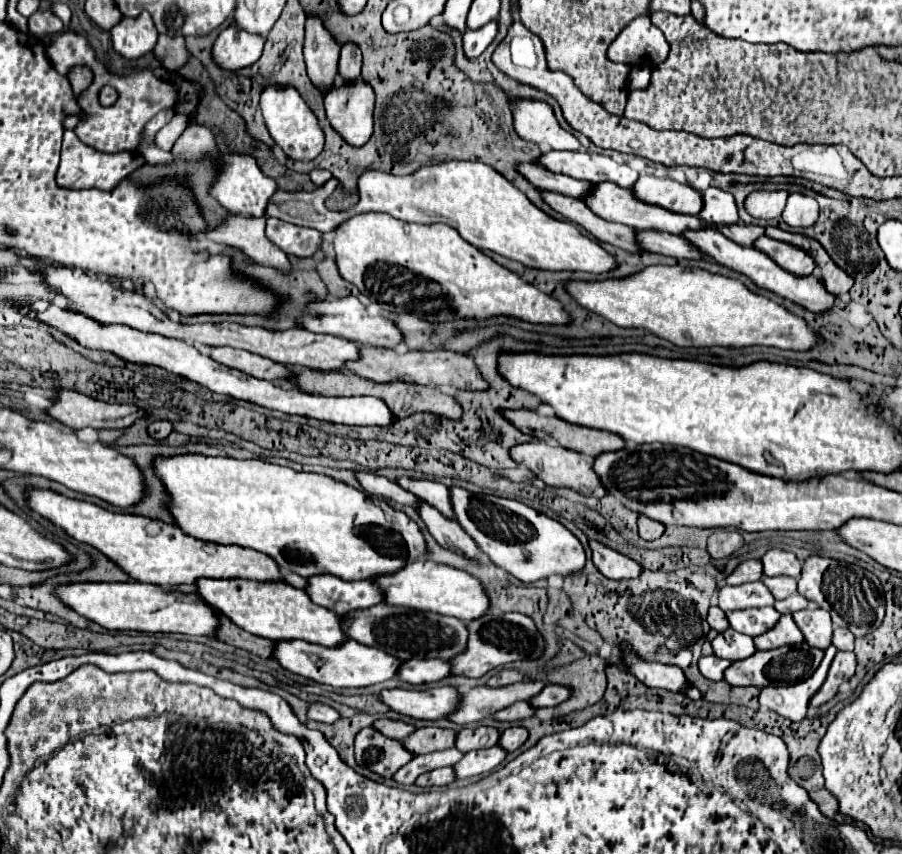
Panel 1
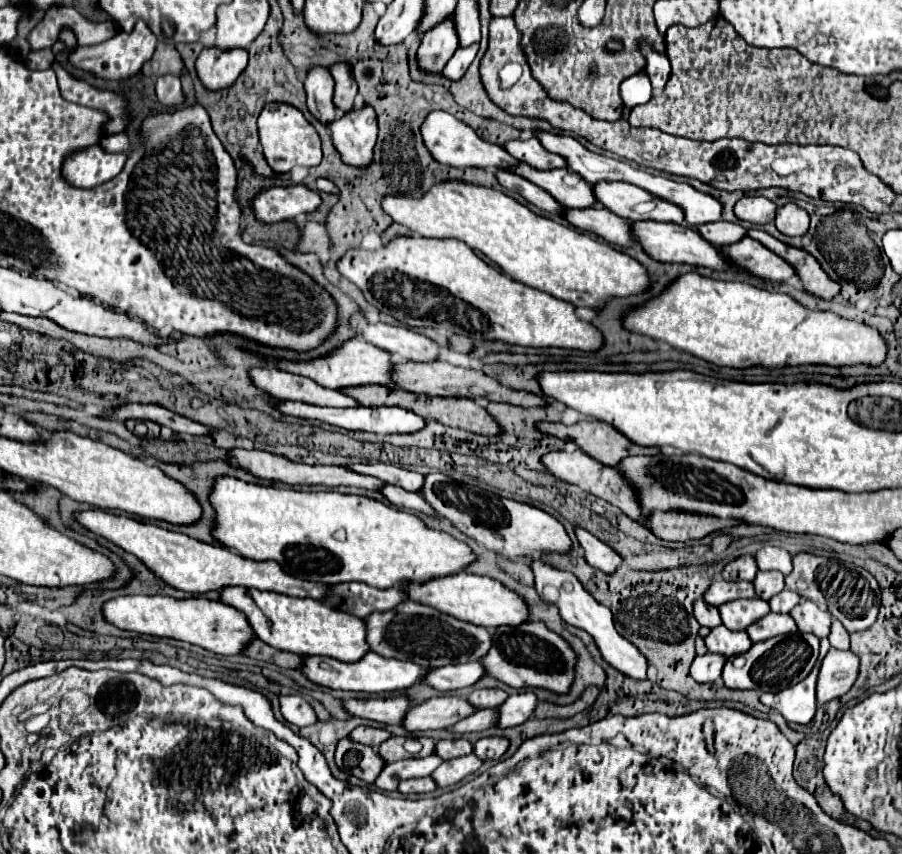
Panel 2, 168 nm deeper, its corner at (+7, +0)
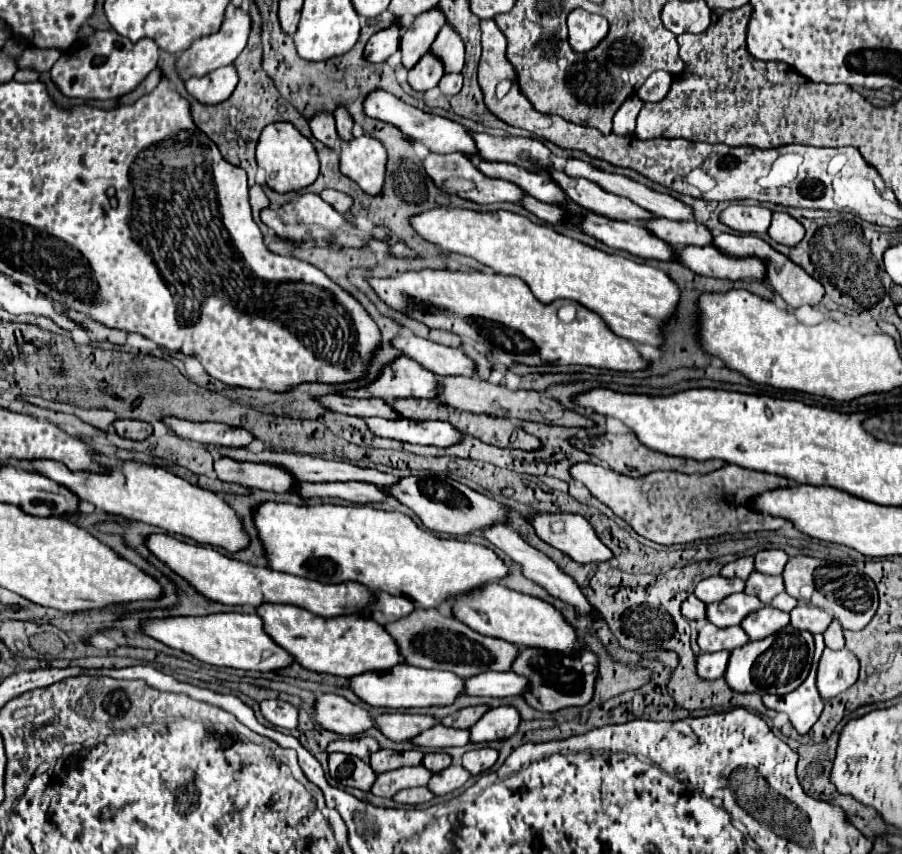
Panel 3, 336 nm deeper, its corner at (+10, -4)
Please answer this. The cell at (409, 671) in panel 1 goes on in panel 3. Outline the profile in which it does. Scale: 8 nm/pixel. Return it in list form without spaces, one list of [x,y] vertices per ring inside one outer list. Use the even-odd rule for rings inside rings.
[[[485,671],[485,675],[475,675],[473,679],[465,679],[467,695],[481,697],[507,697],[507,695],[523,695],[527,689],[527,679],[519,677],[511,671]]]

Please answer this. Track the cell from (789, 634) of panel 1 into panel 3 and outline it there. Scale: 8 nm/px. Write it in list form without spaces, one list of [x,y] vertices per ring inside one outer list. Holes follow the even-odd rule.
[[[763,607],[755,611],[753,615],[747,615],[741,623],[745,633],[751,641],[759,641],[763,637],[769,637],[789,625],[789,613],[783,613],[773,607]]]

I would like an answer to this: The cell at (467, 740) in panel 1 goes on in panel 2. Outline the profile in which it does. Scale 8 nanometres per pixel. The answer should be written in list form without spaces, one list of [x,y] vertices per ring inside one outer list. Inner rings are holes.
[[[466,739],[438,741],[434,753],[436,753],[440,759],[444,759],[444,761],[448,761],[448,759],[456,759],[456,757],[462,757],[462,755],[472,753],[472,743],[468,743]]]

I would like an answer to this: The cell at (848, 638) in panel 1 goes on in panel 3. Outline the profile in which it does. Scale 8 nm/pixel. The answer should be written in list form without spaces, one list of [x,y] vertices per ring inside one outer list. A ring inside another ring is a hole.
[[[833,619],[833,623],[827,627],[827,631],[823,633],[825,637],[825,645],[829,649],[843,649],[845,647],[845,637],[843,637],[843,627],[837,619]]]

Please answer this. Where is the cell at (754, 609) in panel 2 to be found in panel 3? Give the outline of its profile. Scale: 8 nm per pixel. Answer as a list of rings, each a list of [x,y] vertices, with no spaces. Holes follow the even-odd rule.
[[[735,593],[719,603],[707,605],[707,621],[711,621],[717,627],[733,627],[741,625],[741,621],[761,609],[763,603],[757,597],[751,597],[747,593]]]

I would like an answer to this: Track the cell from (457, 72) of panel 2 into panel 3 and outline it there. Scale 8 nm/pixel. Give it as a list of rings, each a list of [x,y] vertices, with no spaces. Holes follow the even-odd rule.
[[[445,73],[443,79],[439,81],[439,89],[441,89],[441,93],[447,95],[447,97],[459,93],[459,91],[461,91],[461,85],[463,85],[463,77],[461,77],[461,73],[453,73],[453,75]]]

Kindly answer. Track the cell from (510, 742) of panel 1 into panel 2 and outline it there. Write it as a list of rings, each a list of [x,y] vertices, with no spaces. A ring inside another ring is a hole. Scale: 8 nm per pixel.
[[[484,737],[474,743],[474,753],[482,761],[500,759],[506,753],[506,749],[508,749],[508,739],[504,737]]]

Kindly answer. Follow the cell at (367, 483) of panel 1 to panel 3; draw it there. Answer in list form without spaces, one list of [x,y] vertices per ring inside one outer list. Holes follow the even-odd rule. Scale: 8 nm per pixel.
[[[221,457],[215,461],[215,473],[221,481],[231,481],[243,487],[257,487],[263,491],[291,493],[297,487],[297,479],[273,463],[241,463],[237,459]]]

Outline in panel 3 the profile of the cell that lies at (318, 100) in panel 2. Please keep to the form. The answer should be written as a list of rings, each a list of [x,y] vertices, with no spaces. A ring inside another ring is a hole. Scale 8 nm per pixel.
[[[319,111],[309,119],[313,137],[319,139],[321,143],[325,143],[327,147],[333,147],[337,141],[337,131],[335,131],[335,119],[333,113],[329,111]]]

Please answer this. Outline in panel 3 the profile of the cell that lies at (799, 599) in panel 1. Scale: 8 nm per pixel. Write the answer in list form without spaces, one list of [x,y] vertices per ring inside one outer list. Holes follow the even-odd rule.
[[[779,593],[779,595],[771,601],[771,605],[773,605],[775,609],[779,609],[779,611],[789,613],[789,611],[797,605],[797,599],[793,599],[793,597],[791,597],[791,595],[787,595],[787,593]]]

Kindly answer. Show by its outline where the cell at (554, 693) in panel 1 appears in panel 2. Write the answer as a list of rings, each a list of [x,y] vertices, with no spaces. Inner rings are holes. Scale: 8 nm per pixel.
[[[524,691],[518,695],[508,697],[500,707],[498,707],[498,721],[496,727],[506,729],[506,727],[516,727],[522,725],[530,713],[536,707],[536,695],[532,691]]]

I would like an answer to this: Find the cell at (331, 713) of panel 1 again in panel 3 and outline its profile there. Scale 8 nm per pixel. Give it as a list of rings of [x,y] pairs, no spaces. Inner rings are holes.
[[[261,701],[263,717],[277,727],[283,729],[297,729],[299,727],[299,711],[287,701]]]

